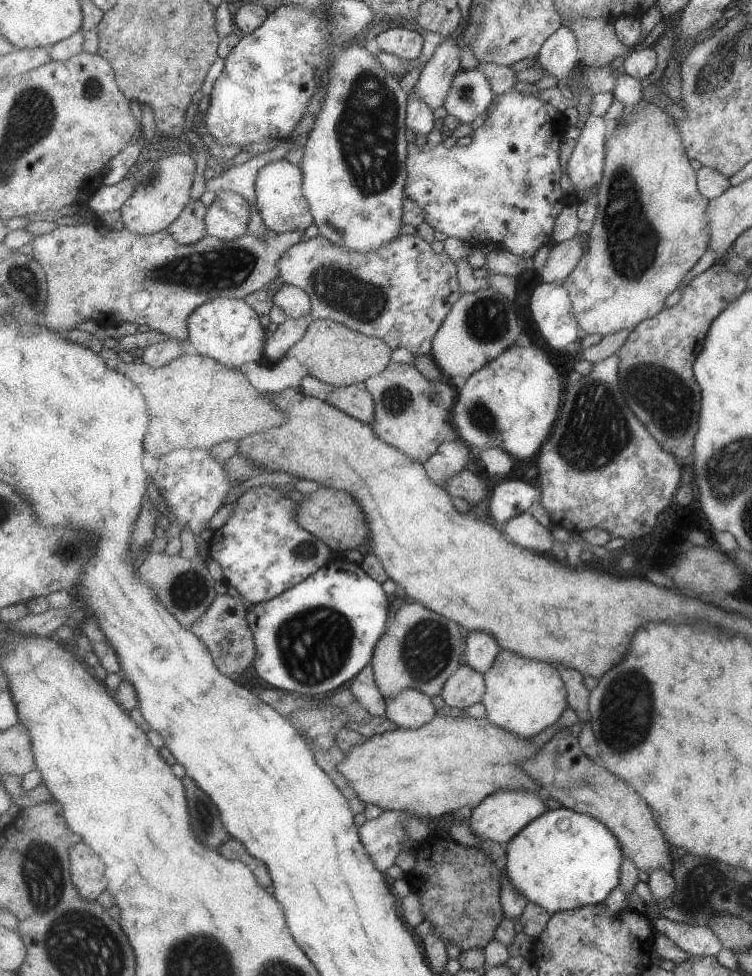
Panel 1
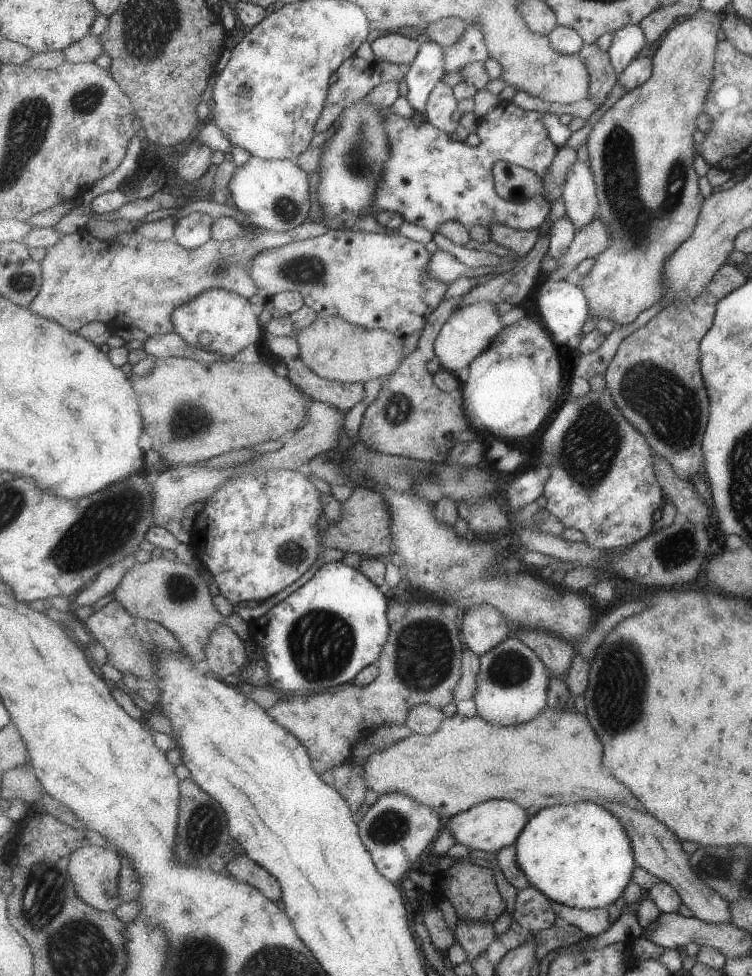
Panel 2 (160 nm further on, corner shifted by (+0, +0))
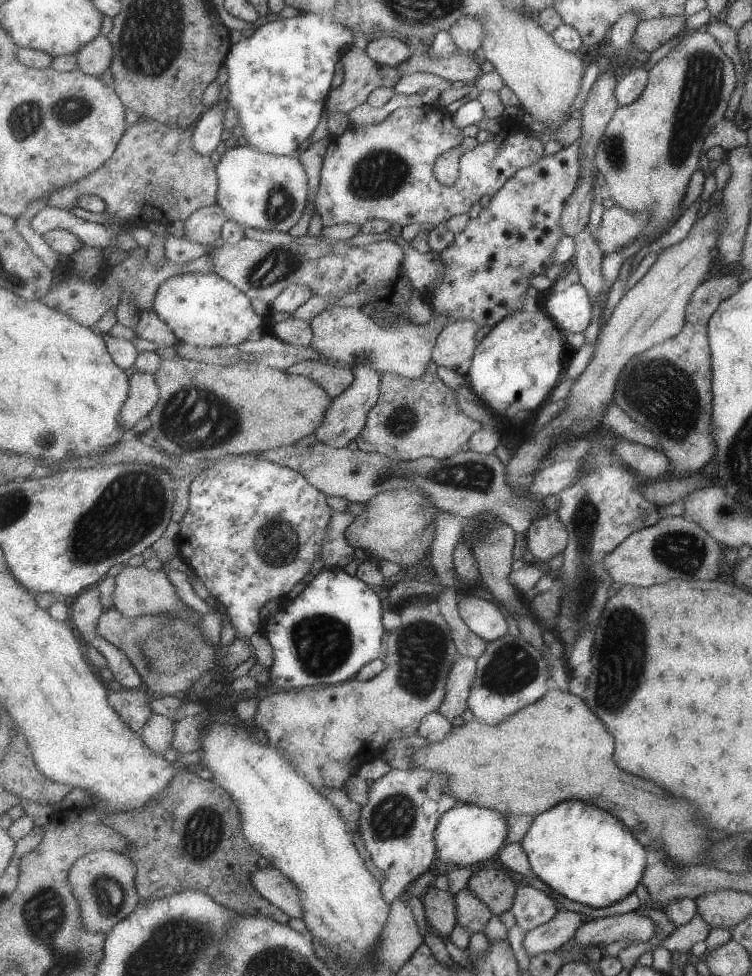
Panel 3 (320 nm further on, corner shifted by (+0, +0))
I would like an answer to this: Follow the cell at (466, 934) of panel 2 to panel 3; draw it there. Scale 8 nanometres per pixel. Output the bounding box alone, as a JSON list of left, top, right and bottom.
[455,886,494,934]

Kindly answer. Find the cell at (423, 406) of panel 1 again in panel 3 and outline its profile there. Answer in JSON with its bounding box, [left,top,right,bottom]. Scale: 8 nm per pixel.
[355,361,485,461]

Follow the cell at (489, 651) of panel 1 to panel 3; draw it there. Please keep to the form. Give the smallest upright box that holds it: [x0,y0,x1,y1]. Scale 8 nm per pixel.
[457,595,509,642]

